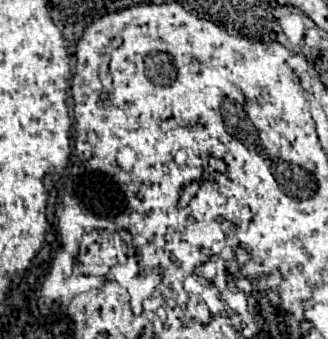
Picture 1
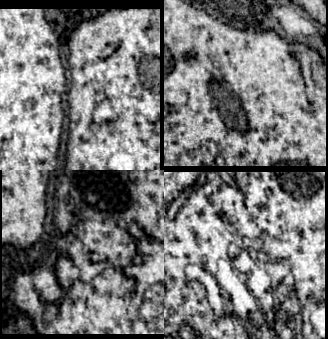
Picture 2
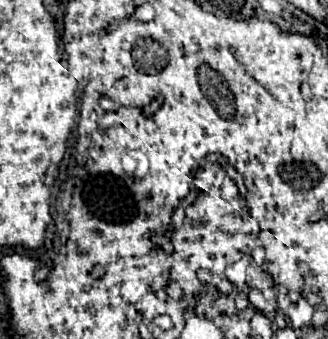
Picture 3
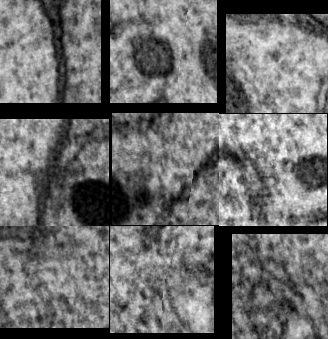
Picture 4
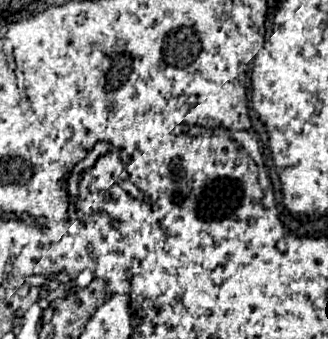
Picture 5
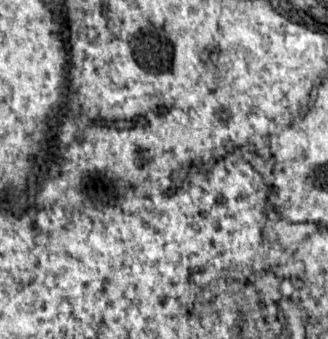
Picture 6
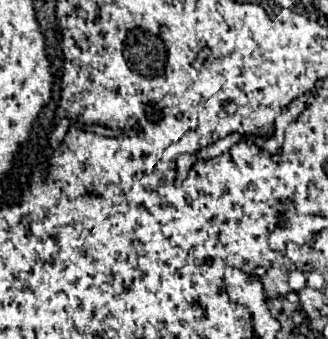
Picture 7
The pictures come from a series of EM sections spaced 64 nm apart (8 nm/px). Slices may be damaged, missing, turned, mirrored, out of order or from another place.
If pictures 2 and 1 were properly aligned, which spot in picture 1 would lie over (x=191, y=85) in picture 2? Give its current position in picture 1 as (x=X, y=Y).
(x=194, y=89)

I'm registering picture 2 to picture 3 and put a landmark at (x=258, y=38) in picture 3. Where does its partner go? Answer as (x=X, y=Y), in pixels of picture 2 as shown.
(x=263, y=40)

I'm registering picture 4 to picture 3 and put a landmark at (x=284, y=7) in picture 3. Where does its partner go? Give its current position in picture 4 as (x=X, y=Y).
(x=300, y=18)

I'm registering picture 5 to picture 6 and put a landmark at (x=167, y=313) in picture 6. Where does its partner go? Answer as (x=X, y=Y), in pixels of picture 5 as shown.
(x=152, y=321)

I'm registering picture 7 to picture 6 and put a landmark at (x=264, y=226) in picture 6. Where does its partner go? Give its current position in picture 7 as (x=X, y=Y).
(x=270, y=218)

